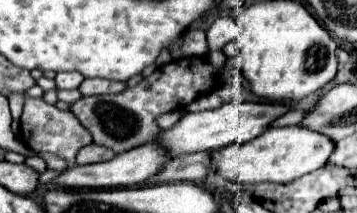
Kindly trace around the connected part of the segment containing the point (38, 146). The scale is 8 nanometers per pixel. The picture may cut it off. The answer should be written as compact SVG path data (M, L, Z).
M28 98L26 100L24 112L20 118L20 130L22 130L20 140L24 142L24 146L32 148L34 152L48 152L48 154L54 154L54 156L66 160L68 168L72 168L76 164L74 158L76 158L78 150L92 144L92 136L88 134L88 130L78 122L78 118L72 112L62 112L56 106L46 104L42 98Z

